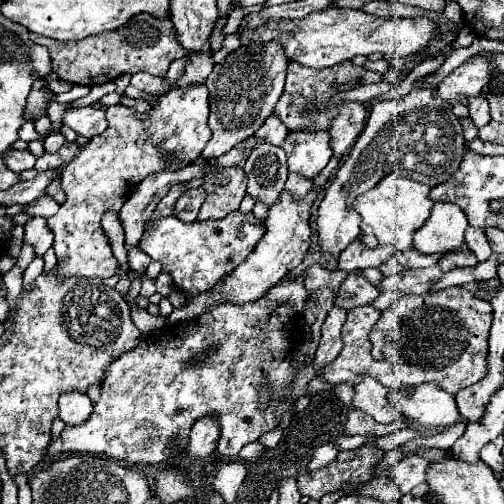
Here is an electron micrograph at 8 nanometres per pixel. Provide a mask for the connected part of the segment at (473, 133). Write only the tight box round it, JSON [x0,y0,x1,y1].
[461,117,479,143]

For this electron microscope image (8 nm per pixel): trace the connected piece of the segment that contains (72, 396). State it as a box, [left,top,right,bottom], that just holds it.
[59,391,93,425]

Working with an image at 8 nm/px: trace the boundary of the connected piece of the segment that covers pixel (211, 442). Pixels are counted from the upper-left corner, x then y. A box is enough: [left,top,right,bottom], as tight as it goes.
[187,415,219,457]

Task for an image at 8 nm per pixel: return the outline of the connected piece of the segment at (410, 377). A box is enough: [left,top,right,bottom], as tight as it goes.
[369,287,493,393]

